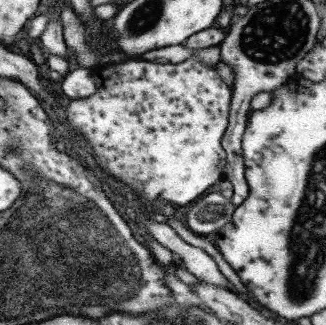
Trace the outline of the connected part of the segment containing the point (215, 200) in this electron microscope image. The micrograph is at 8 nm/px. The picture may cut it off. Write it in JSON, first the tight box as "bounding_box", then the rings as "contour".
{"bounding_box":[187,192,236,236],"contour":[[[212,192],[196,199],[187,213],[187,226],[202,236],[211,234],[225,226],[231,219],[236,206],[220,192]]]}

